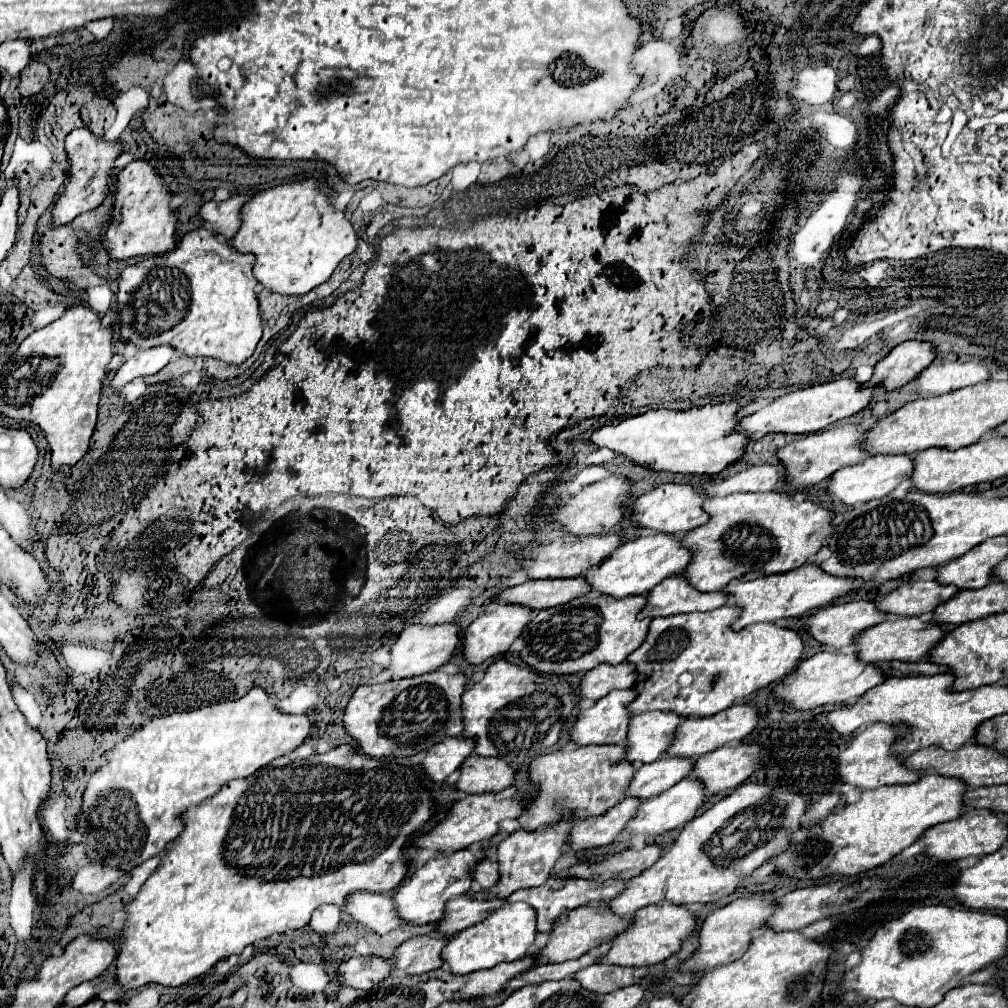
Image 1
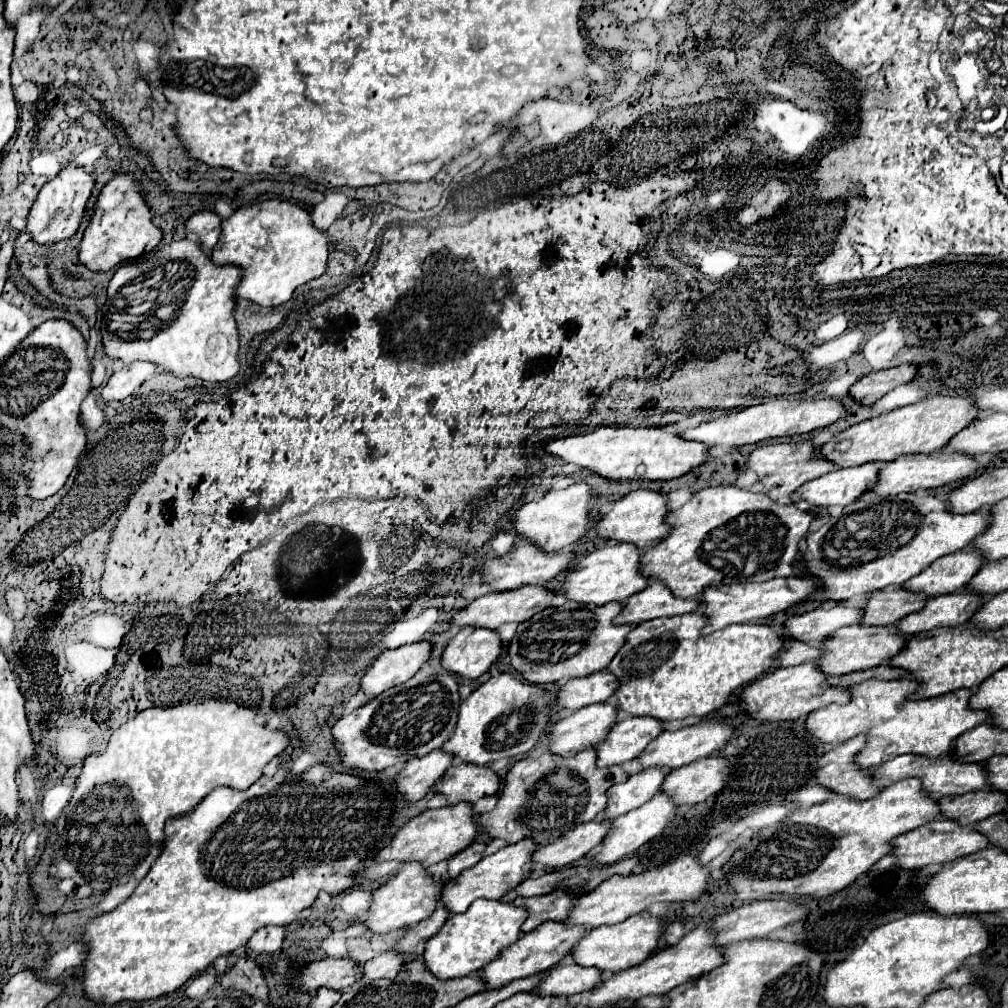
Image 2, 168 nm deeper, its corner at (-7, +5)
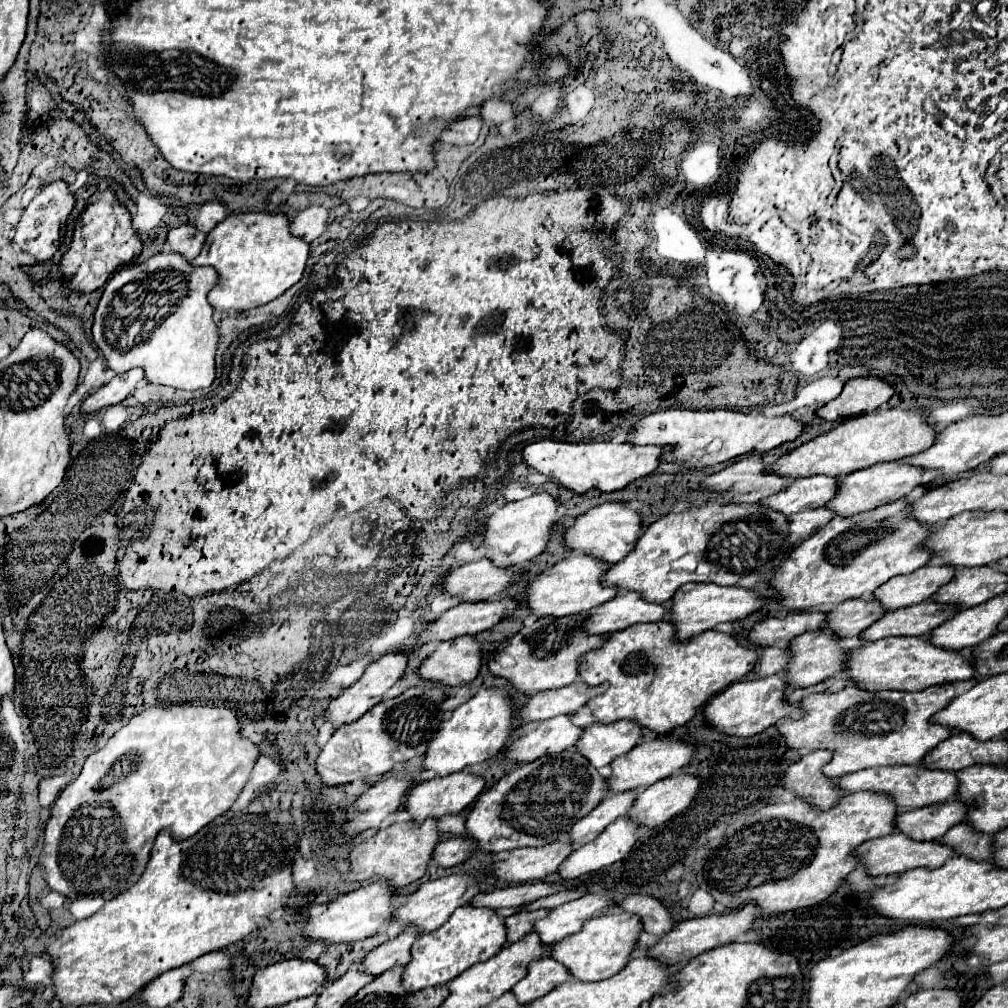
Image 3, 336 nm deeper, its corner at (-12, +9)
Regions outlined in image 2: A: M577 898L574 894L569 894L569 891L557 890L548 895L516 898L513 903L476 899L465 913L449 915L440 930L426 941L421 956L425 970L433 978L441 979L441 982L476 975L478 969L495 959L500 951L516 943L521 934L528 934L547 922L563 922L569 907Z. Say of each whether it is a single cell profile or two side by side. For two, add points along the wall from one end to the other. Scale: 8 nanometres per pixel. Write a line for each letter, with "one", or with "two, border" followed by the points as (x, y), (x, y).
A: two, border (513, 903), (515, 906), (522, 907), (526, 912), (523, 922), (519, 927), (521, 933)

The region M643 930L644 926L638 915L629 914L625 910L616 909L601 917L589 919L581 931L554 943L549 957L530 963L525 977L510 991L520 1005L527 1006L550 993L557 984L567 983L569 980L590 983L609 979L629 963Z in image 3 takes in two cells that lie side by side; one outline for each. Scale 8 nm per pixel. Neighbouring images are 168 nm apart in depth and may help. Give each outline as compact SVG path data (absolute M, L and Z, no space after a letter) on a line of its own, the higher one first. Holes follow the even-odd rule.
M616 909L614 912L589 919L581 931L554 943L551 958L573 974L579 982L599 982L617 975L631 960L631 953L637 947L639 935L644 930L638 915L629 914L628 911Z
M549 956L530 963L525 977L510 991L514 993L520 1005L527 1006L541 996L550 993L557 984L567 983L574 979L573 974Z

